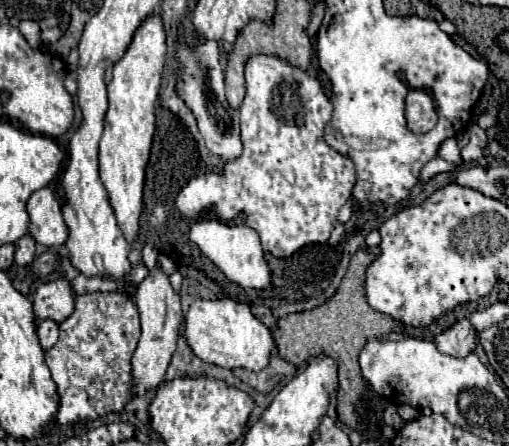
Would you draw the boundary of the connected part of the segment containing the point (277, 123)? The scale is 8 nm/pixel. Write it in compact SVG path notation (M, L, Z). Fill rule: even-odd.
M254 54L248 58L246 62L246 68L244 68L244 78L246 78L246 98L240 106L240 138L242 138L242 154L234 160L226 160L222 164L222 172L210 172L210 174L204 174L200 178L192 178L188 182L188 186L178 194L176 198L176 206L178 210L188 216L188 218L198 218L202 216L206 210L210 210L216 218L220 218L222 222L226 220L232 220L236 218L236 214L244 212L246 214L246 226L254 228L258 234L260 234L260 242L262 242L262 248L264 252L270 252L272 256L276 258L288 258L292 256L296 250L300 250L302 246L306 244L324 244L328 238L330 238L330 232L334 228L334 222L338 218L338 212L340 208L346 204L346 200L350 198L352 190L354 190L354 184L356 184L356 168L354 168L354 162L348 154L340 154L338 150L334 150L326 140L324 140L324 130L328 126L328 122L332 120L332 104L330 100L326 98L324 90L322 90L322 84L318 82L316 76L308 74L306 70L298 68L298 66L292 66L290 62L286 62L284 58L278 58L278 56L270 56L270 54Z

